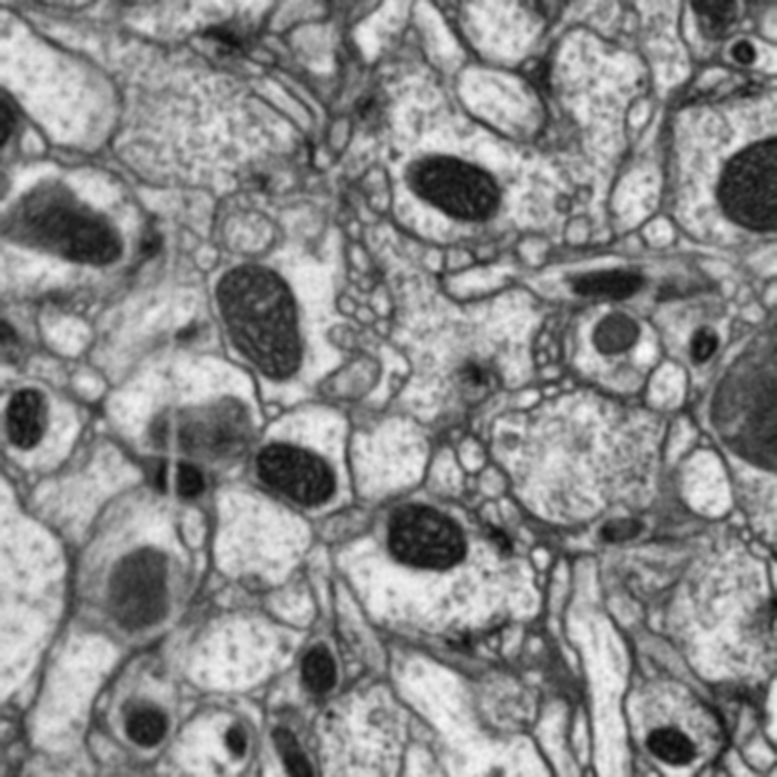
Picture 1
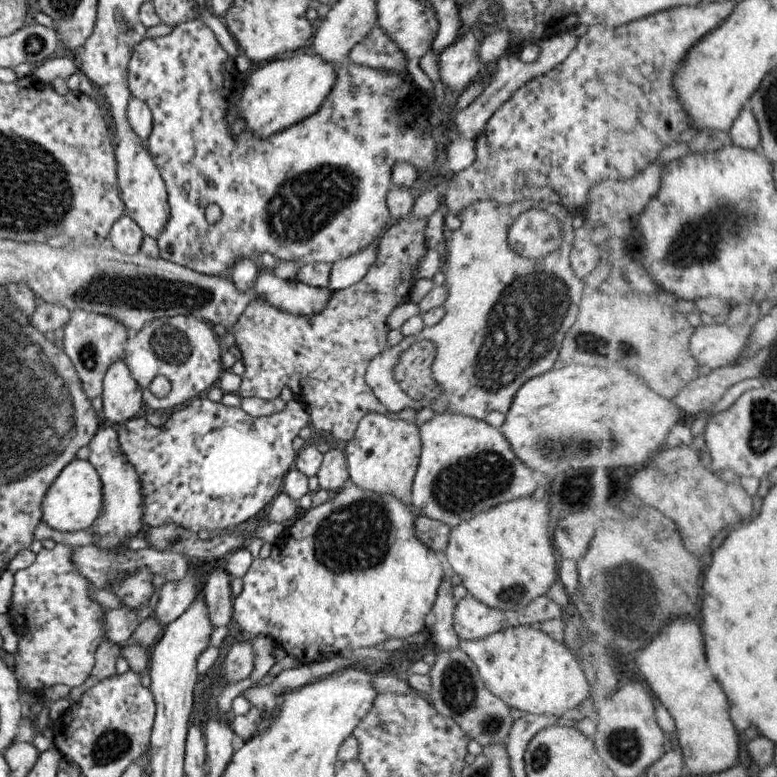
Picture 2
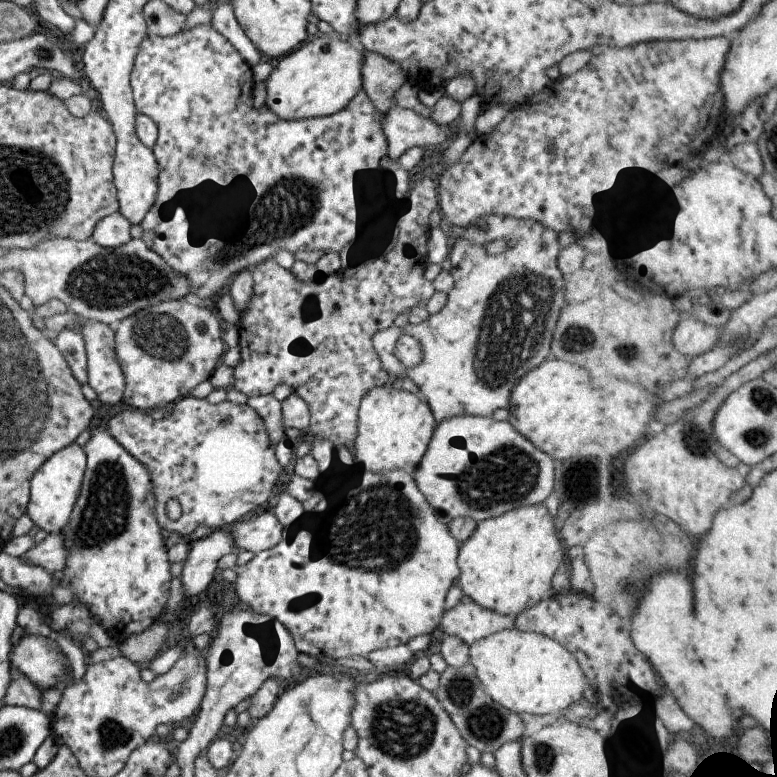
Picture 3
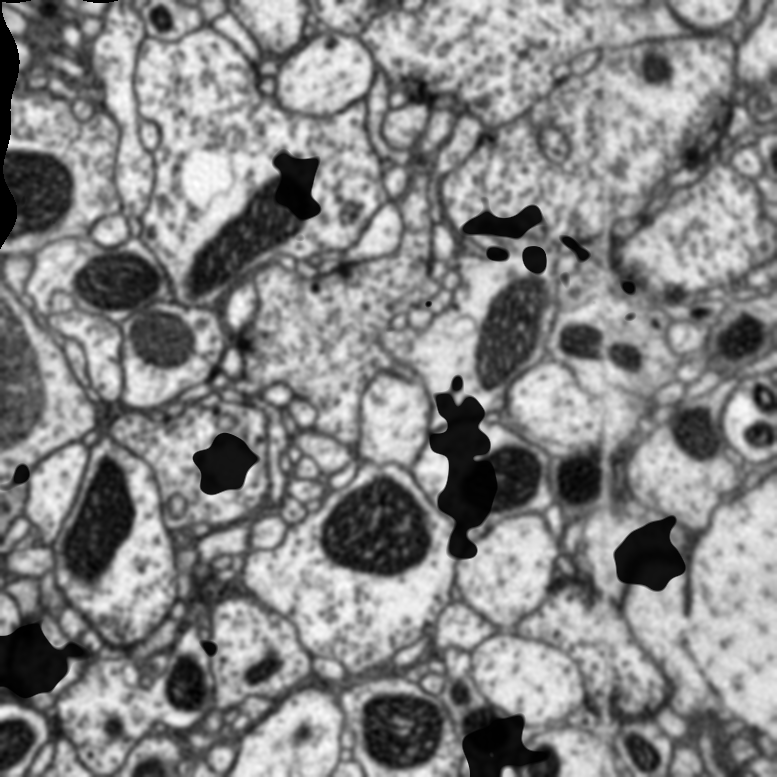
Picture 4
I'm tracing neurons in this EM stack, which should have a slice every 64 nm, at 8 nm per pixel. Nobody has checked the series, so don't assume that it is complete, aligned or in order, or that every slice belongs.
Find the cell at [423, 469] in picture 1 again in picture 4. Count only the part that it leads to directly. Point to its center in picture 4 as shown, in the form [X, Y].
[394, 416]

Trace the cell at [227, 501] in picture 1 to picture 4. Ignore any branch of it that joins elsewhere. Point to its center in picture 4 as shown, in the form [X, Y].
[505, 575]

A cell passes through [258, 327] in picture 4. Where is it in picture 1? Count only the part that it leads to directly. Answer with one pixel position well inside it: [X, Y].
[446, 341]

